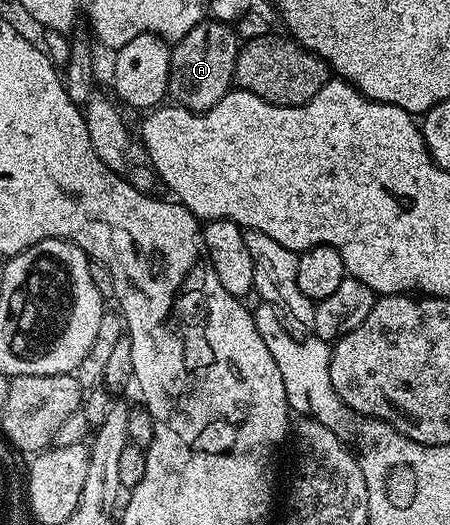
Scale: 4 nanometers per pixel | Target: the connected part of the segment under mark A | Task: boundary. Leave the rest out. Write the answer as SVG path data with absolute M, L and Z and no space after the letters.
M205 19L199 21L180 41L171 46L169 59L169 85L167 96L175 104L188 109L191 113L204 113L210 107L214 107L225 95L230 92L236 76L236 60L240 54L241 38L236 38L236 33L231 24L226 21Z

